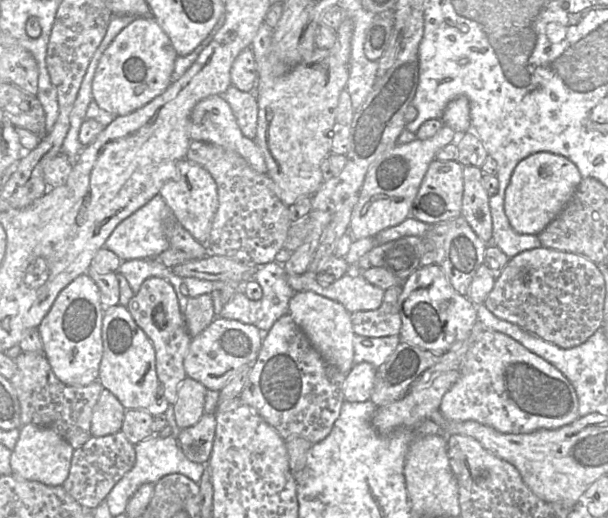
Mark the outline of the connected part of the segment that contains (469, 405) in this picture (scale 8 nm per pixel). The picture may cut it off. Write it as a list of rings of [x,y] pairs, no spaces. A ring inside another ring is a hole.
[[[488,329],[478,337],[466,353],[460,375],[443,396],[438,410],[449,420],[473,420],[509,434],[557,429],[574,422],[579,417],[576,391],[561,371],[512,337]]]

